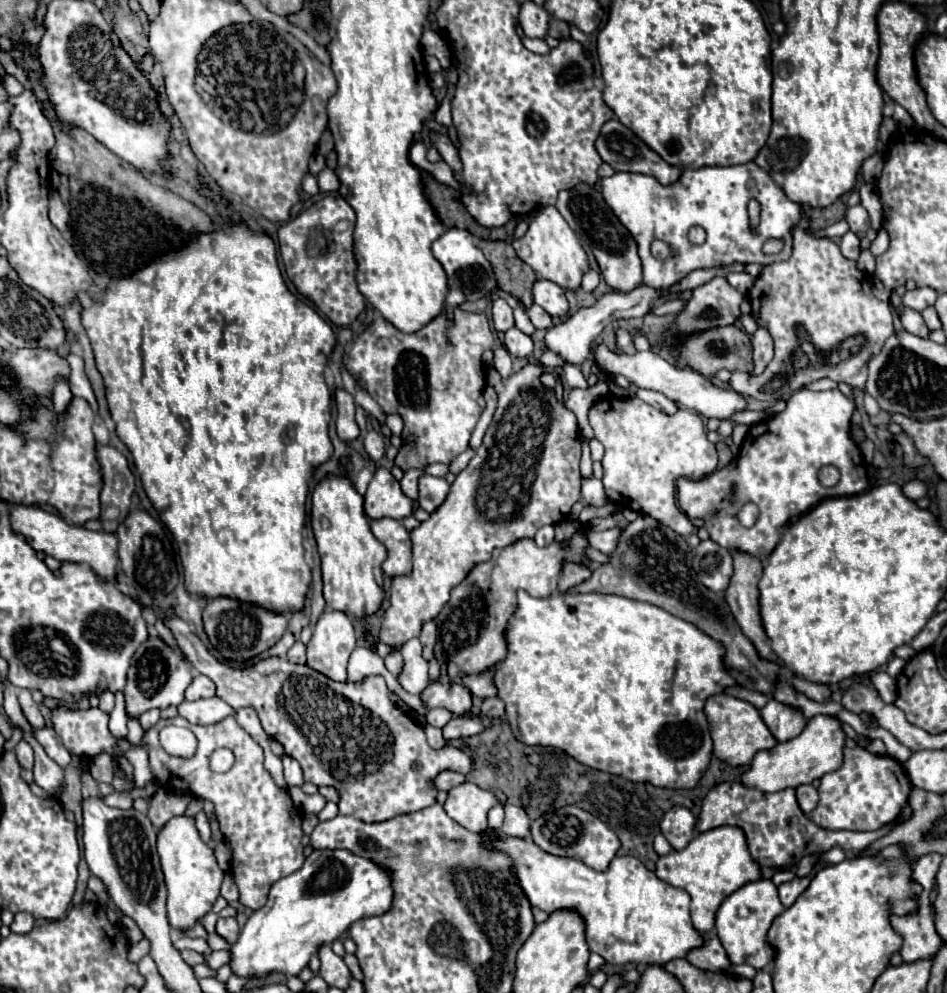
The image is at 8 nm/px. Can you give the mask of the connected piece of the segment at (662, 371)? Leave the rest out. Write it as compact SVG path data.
M598 344L594 348L594 360L598 364L600 370L608 372L608 374L622 374L626 376L632 384L640 386L640 388L648 388L648 390L656 390L662 392L666 398L670 398L672 402L676 402L680 408L688 408L698 412L700 416L706 418L730 418L736 412L746 410L746 400L744 396L740 396L738 392L734 392L732 388L722 388L716 386L710 378L702 376L700 372L684 366L684 368L676 368L672 362L664 360L660 354L648 350L648 352L636 352L634 356L626 356L626 354L614 354L610 352L604 344Z

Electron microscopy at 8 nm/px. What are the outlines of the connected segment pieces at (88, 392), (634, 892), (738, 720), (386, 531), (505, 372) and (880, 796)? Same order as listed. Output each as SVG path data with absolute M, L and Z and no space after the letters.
M68 352L66 360L70 362L70 368L72 368L70 390L74 392L74 396L82 396L82 398L86 398L86 400L90 402L92 410L94 410L94 412L98 412L96 396L94 396L94 392L92 392L92 386L90 386L90 382L88 382L88 378L86 378L86 374L84 374L84 360L82 360L78 354L74 354L74 352Z
M496 832L496 834L486 834L482 844L486 848L506 852L512 858L512 870L518 878L518 884L534 908L540 908L546 914L552 914L556 910L572 910L572 912L580 914L584 920L584 926L586 926L586 942L588 942L590 952L600 954L608 964L622 966L622 964L634 962L634 964L664 966L668 960L684 958L688 948L700 946L702 936L700 936L700 932L696 932L692 928L692 922L690 922L690 910L688 910L690 896L684 890L674 888L674 886L666 884L664 880L660 880L638 858L616 856L610 862L608 870L596 872L576 858L554 856L554 854L544 852L530 838L514 838L514 836Z
M714 694L706 700L704 714L710 724L710 736L714 742L714 756L728 762L730 766L746 766L752 762L758 750L770 750L776 740L766 728L760 712L746 700L728 696L728 694Z
M384 518L384 520L370 520L372 534L386 546L388 558L382 564L386 576L402 576L408 574L412 568L412 544L408 530L402 526L400 520Z
M504 346L494 348L494 368L500 372L502 378L508 378L512 374L512 358Z
M844 746L844 764L836 772L822 776L822 784L818 788L820 802L808 818L828 830L878 830L900 816L910 790L912 784L900 762L890 756L872 754L860 746Z

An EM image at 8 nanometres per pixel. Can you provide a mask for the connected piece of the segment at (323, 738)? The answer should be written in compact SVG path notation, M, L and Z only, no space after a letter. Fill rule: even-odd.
M172 616L166 620L166 626L174 632L180 650L188 660L192 660L192 666L196 672L208 676L216 684L216 696L228 702L232 708L242 708L242 706L254 706L258 712L258 718L262 722L264 732L278 740L286 754L292 756L294 760L300 762L304 780L312 782L316 786L334 786L340 794L340 814L354 816L362 822L384 822L390 820L398 814L408 814L416 812L422 808L428 808L436 804L436 788L432 784L432 778L442 772L442 770L456 770L462 774L470 772L470 758L460 750L452 746L444 746L438 752L432 750L426 742L426 734L420 724L416 724L410 716L400 712L388 698L388 686L382 676L368 676L368 688L364 682L334 682L328 676L312 670L310 666L298 666L292 664L288 658L282 656L270 656L264 660L258 660L252 666L246 668L232 668L224 662L218 662L204 642L190 630L190 626L178 618ZM260 668L276 668L274 672L262 674ZM290 678L290 714L288 708L284 708L282 702L282 688L286 680Z

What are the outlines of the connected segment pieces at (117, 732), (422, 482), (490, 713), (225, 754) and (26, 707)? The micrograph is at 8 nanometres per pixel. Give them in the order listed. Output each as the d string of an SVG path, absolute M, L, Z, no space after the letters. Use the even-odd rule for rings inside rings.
M118 692L116 694L116 704L114 710L110 712L110 730L114 736L126 736L128 728L126 728L126 704L124 704L124 694Z
M422 474L418 480L418 486L420 486L418 504L420 504L420 508L424 508L430 514L446 500L446 496L450 492L450 484L444 478L436 478L430 474Z
M486 698L480 706L480 714L486 718L502 718L504 716L504 702L500 698Z
M227 748L216 749L210 756L210 768L214 772L226 772L235 761L233 752Z
M20 690L18 700L20 700L22 712L24 712L24 716L28 718L28 722L30 722L34 728L44 726L44 718L42 718L42 714L40 714L40 710L38 710L36 702L34 702L34 700L32 700L32 696L30 696L30 690Z

